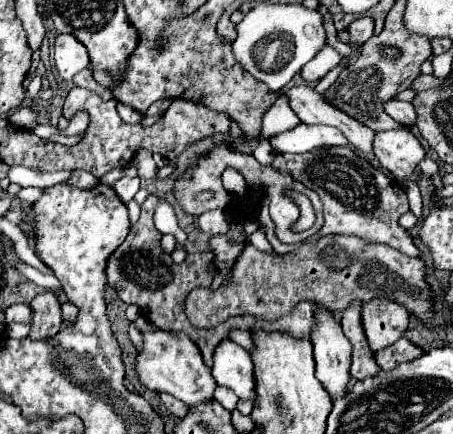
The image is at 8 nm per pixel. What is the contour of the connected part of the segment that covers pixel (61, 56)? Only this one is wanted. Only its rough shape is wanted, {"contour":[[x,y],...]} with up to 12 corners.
{"contour":[[57,34],[53,58],[63,80],[89,66],[85,46],[71,34]]}

